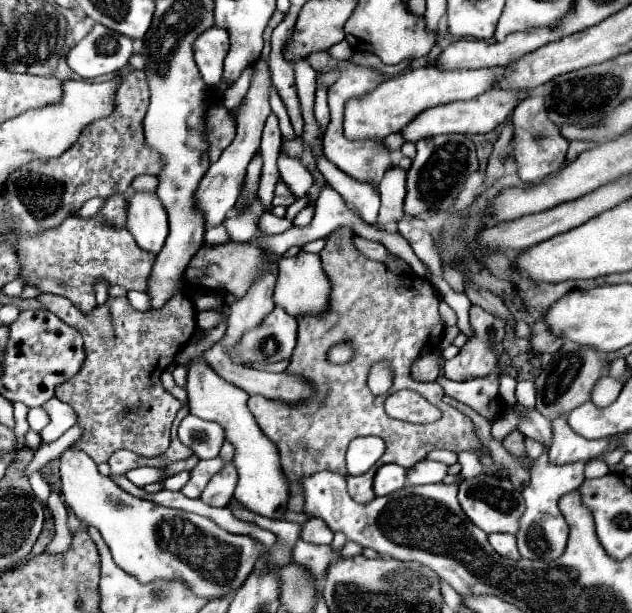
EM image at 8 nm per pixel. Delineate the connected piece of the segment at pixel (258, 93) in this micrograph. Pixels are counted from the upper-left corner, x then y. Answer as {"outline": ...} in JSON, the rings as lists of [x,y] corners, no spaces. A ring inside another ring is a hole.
{"outline":[[[263,59],[255,63],[255,77],[251,81],[251,89],[245,95],[245,103],[239,109],[237,115],[237,137],[233,143],[221,153],[221,157],[209,165],[207,173],[199,181],[199,187],[195,191],[195,205],[197,209],[205,215],[205,229],[215,227],[225,221],[229,211],[235,207],[235,201],[239,199],[243,181],[245,181],[245,169],[253,155],[259,151],[259,141],[261,141],[261,131],[265,125],[267,115],[271,113],[269,109],[269,87],[271,87],[271,77],[269,77],[269,67]]]}

